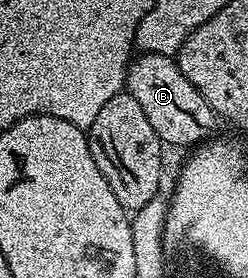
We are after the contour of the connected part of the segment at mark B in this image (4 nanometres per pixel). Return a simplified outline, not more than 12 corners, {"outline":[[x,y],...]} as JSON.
{"outline":[[140,53],[125,90],[159,141],[194,148],[215,111],[174,57]]}

